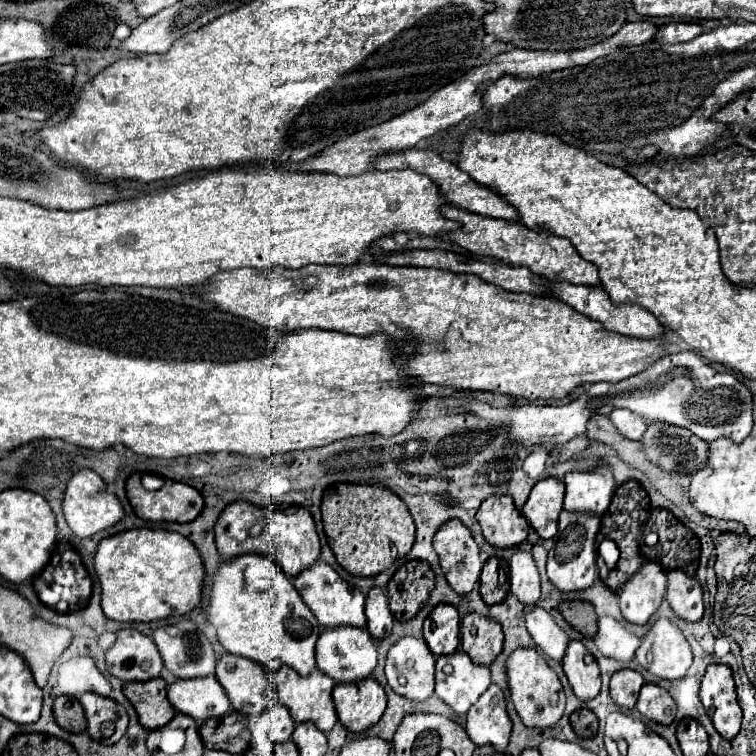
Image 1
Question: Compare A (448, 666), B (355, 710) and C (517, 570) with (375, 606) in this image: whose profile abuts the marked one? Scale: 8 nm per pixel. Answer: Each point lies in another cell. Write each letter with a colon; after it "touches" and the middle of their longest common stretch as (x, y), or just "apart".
A: apart
B: apart
C: apart

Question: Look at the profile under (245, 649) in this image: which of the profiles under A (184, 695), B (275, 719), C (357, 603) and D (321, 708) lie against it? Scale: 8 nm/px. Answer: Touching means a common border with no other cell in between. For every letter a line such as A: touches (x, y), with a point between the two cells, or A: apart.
A: apart
B: apart
C: touches (306, 604)
D: touches (296, 670)

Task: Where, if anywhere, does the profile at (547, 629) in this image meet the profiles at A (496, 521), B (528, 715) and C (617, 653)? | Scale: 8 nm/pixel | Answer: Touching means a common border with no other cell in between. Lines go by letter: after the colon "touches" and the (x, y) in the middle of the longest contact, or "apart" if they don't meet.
A: apart
B: touches (542, 653)
C: apart

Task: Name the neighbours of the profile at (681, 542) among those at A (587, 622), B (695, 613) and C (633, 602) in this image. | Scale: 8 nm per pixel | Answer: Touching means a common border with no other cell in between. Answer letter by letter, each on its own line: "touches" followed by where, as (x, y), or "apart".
A: apart
B: touches (681, 570)
C: touches (658, 564)

